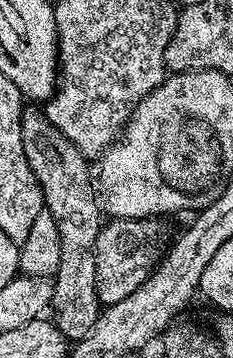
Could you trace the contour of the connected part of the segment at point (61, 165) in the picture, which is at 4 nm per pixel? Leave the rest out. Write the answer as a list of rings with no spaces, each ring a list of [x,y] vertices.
[[[22,107],[21,133],[27,160],[45,199],[44,211],[49,212],[55,218],[55,226],[59,226],[59,266],[56,276],[52,277],[51,316],[66,340],[76,342],[93,331],[99,315],[95,244],[103,225],[103,208],[95,187],[95,176],[89,173],[90,161],[78,150],[75,142],[63,138],[40,107]]]

